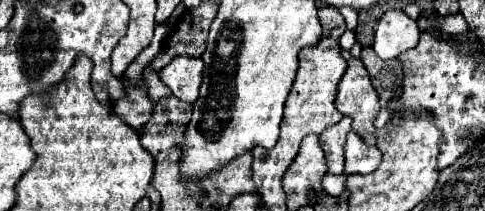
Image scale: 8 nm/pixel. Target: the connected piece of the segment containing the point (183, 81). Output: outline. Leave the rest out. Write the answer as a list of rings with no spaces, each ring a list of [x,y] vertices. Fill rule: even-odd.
[[[175,57],[167,67],[159,71],[161,81],[171,89],[171,93],[185,101],[195,103],[199,97],[199,87],[203,79],[203,61],[193,57]]]

